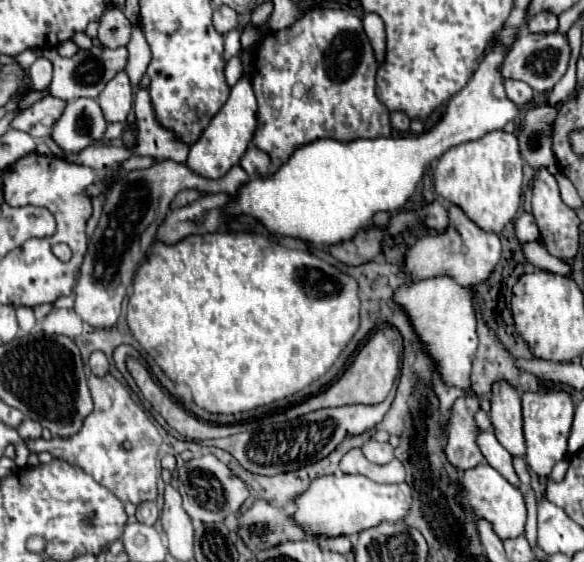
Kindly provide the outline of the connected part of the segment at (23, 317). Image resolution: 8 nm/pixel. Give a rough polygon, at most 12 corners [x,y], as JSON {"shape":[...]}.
{"shape":[[17,308],[19,328],[29,332],[35,326],[31,308]]}

